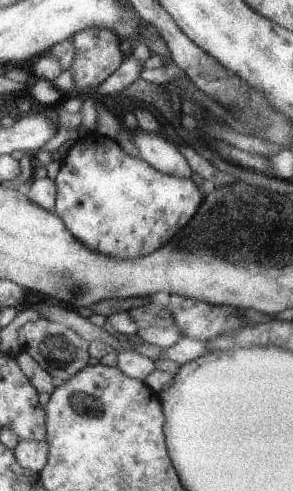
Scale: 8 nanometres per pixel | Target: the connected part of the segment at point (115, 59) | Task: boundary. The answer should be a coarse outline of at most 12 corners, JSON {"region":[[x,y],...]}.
{"region":[[106,27],[72,36],[74,96],[95,88],[122,61],[119,38]]}

